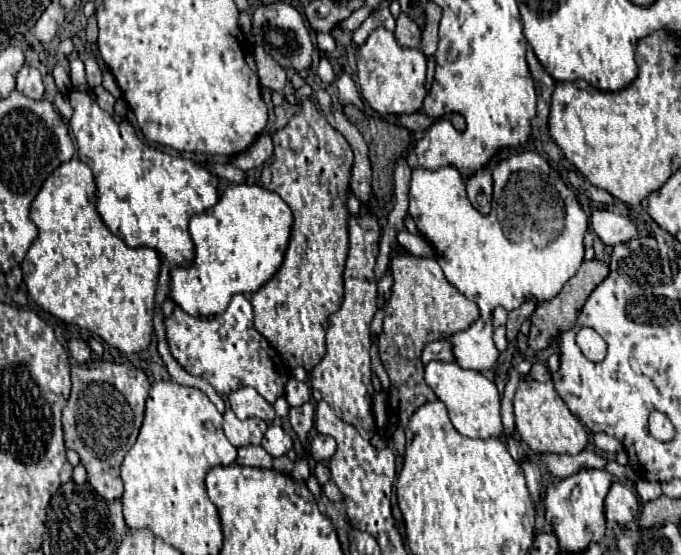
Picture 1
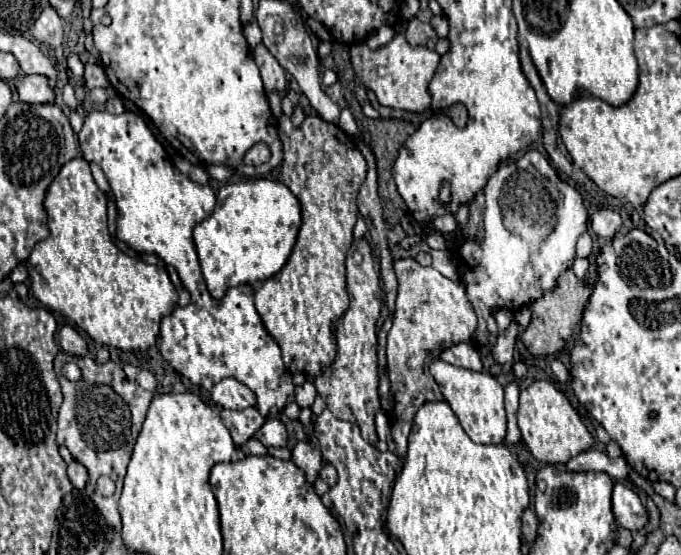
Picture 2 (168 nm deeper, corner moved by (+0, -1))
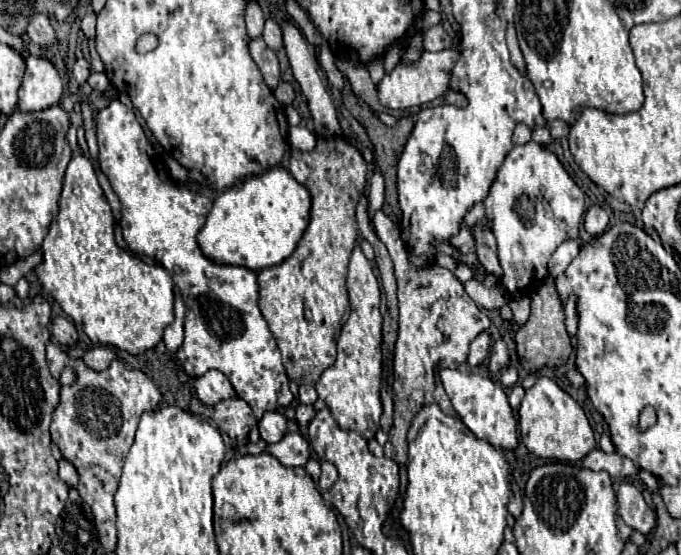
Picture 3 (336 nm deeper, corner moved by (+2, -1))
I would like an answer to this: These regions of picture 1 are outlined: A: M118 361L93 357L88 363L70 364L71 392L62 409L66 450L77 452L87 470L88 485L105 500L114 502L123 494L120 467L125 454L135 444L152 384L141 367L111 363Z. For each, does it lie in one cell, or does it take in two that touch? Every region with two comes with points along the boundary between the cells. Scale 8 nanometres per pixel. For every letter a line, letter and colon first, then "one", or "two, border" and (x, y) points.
A: one

